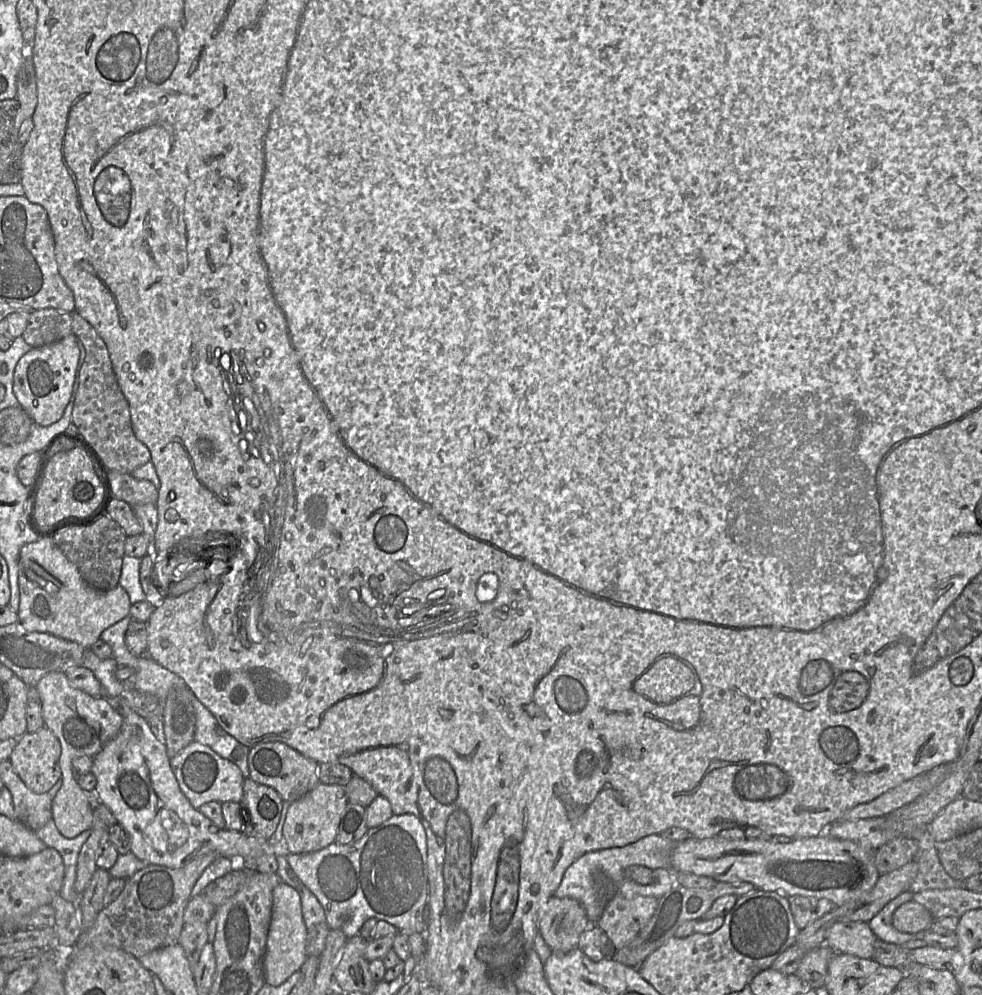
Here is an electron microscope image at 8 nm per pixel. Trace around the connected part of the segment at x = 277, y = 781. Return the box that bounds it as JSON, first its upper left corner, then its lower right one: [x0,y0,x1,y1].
[249,742,318,803]

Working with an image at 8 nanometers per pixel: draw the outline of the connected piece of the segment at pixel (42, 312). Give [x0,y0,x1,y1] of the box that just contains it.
[22,308,72,348]

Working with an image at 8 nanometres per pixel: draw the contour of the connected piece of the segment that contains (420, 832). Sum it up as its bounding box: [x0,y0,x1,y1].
[285,814,428,939]

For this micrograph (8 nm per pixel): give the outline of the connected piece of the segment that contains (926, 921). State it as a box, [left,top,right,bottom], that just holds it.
[892,901,935,934]

